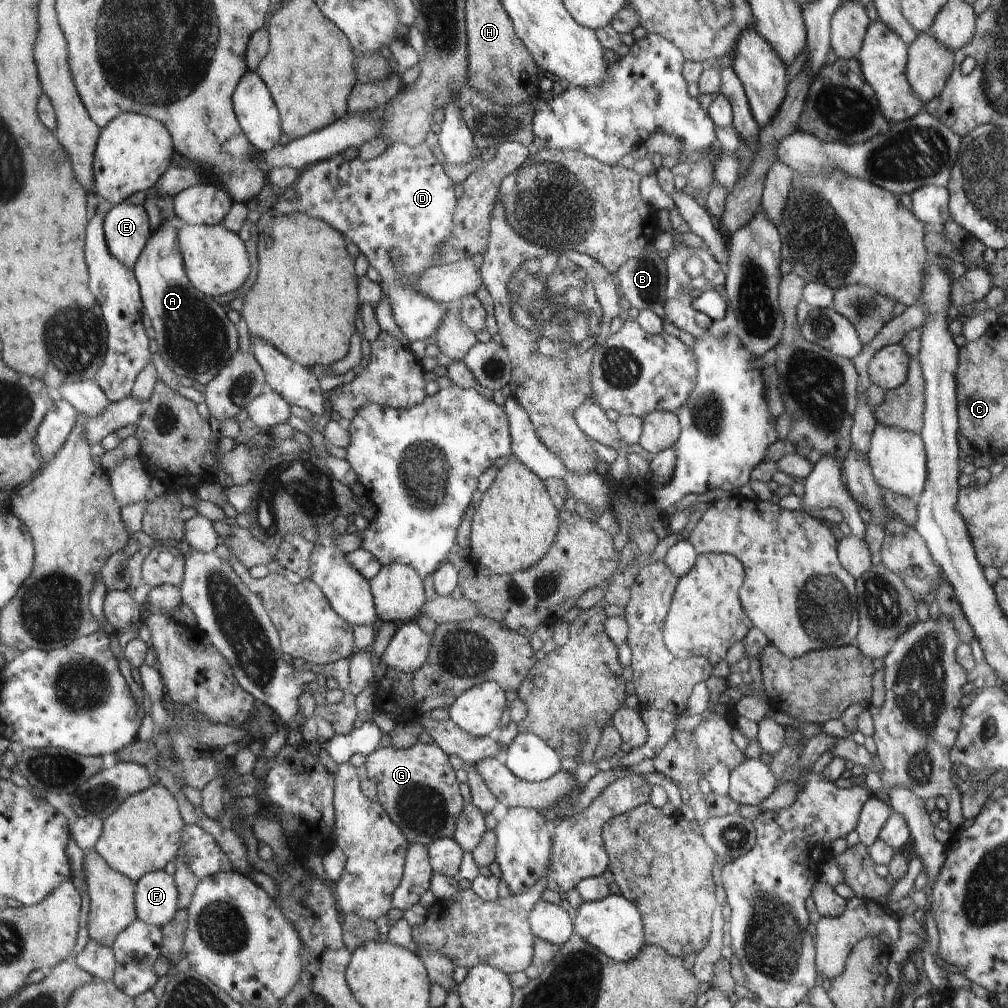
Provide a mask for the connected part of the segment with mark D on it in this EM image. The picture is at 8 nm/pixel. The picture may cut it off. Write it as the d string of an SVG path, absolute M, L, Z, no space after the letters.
M426 142L418 147L394 143L388 144L388 148L381 155L371 160L365 161L359 157L346 160L342 155L338 155L314 163L300 172L294 184L297 194L295 199L279 198L274 207L287 215L298 211L327 220L332 228L344 233L348 240L358 246L379 274L378 282L383 296L388 298L394 320L410 344L415 340L426 341L428 336L432 336L442 326L450 310L447 305L426 296L414 284L418 284L426 270L439 264L439 250L450 235L455 208L458 206L454 186L456 184L446 176L442 164L430 154Z

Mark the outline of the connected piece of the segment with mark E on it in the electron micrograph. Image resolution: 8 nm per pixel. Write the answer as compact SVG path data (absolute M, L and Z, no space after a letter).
M127 200L114 205L105 214L103 231L109 253L131 269L152 234L146 209Z

